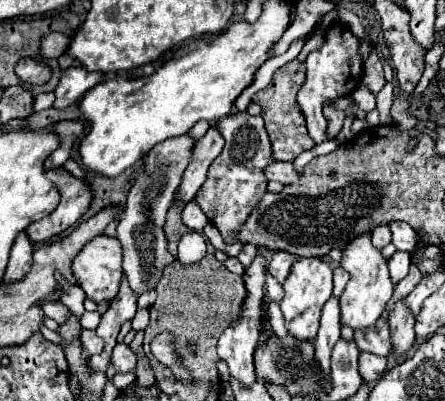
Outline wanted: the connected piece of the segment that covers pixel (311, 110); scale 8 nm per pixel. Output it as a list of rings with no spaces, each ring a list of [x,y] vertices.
[[[342,22],[332,24],[326,30],[326,38],[320,50],[310,52],[306,58],[306,82],[298,92],[298,104],[304,112],[308,134],[316,144],[322,144],[328,140],[326,136],[326,118],[322,114],[322,102],[324,100],[336,100],[344,96],[346,92],[354,92],[354,88],[360,84],[362,78],[362,60],[358,54],[358,38],[350,32],[350,28]]]

